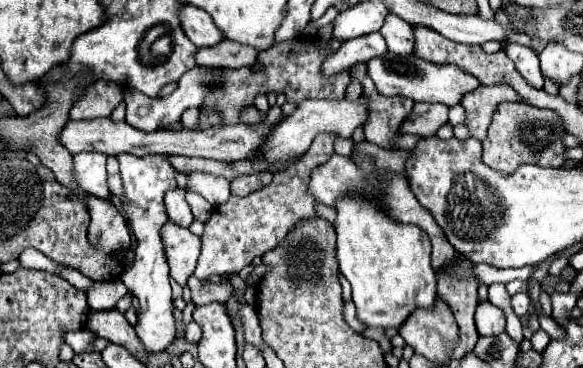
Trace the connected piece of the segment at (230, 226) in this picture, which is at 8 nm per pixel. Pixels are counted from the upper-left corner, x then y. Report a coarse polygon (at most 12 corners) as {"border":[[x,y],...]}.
{"border":[[334,135],[270,185],[212,211],[194,275],[238,273],[316,217],[310,173]]}

